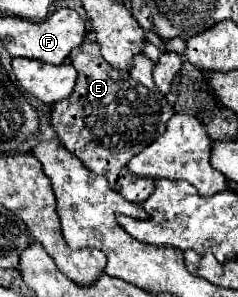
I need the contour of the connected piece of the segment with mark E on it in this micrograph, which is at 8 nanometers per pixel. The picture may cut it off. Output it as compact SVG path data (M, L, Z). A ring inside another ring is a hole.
M89 38L71 50L69 60L77 70L77 84L69 98L51 106L51 124L59 142L79 156L87 170L105 176L113 190L129 198L131 174L125 170L125 164L139 154L141 134L163 134L167 120L175 114L173 106L165 100L165 94L157 92L153 82L151 74L155 62L151 62L145 54L137 54L131 68L117 70L101 58L99 44ZM83 152L87 152L87 158L81 156Z

